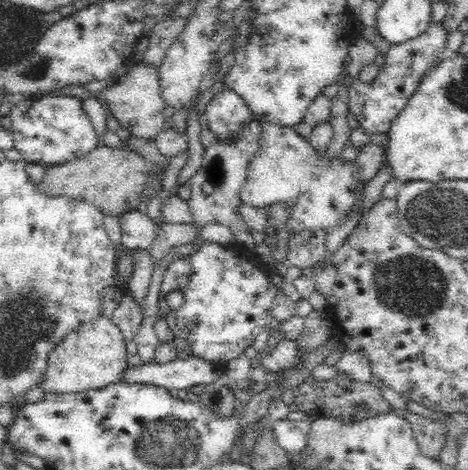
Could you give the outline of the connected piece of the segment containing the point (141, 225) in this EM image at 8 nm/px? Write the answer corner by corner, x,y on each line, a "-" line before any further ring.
130,210
119,215
121,218
121,244
128,249
150,250
163,221
156,223
146,212

